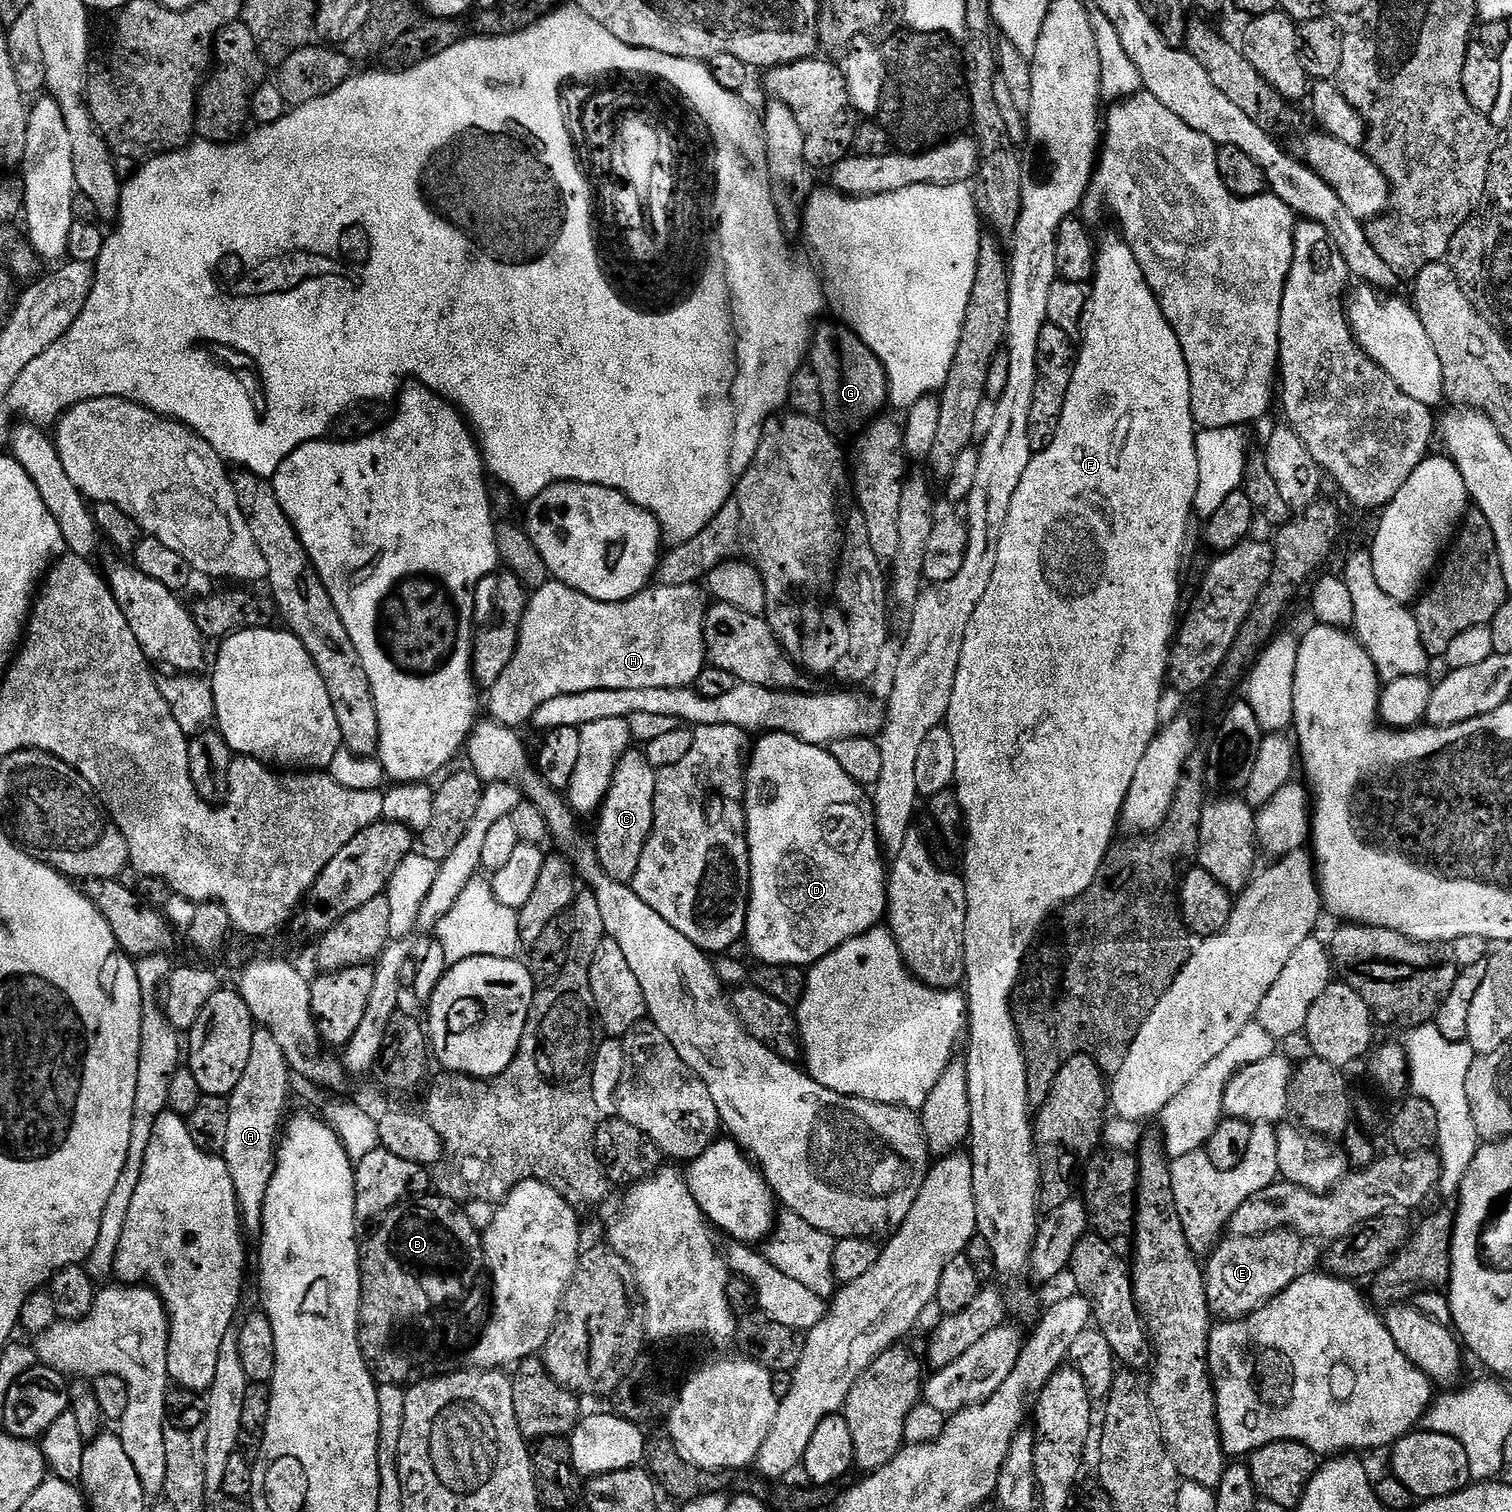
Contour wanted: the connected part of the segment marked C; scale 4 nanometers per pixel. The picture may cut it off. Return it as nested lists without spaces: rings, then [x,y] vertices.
[[[629,750],[614,770],[614,780],[600,807],[596,820],[596,841],[594,847],[602,870],[610,878],[631,885],[634,870],[638,870],[638,858],[648,841],[654,822],[654,790],[657,769],[650,766],[647,751]]]

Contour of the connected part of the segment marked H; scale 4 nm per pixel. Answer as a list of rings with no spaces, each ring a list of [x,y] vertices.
[[[549,579],[548,583],[535,589],[528,597],[528,609],[522,618],[520,627],[520,637],[514,658],[510,666],[506,666],[506,671],[502,673],[502,678],[494,682],[494,686],[487,693],[486,712],[491,719],[498,724],[516,730],[521,726],[527,725],[531,721],[534,710],[542,706],[544,702],[550,702],[552,698],[558,698],[564,694],[582,694],[590,690],[651,690],[658,688],[686,688],[695,685],[698,674],[706,666],[706,653],[704,650],[704,614],[706,611],[706,596],[697,585],[690,586],[649,586],[644,591],[638,593],[634,598],[623,600],[622,602],[598,602],[570,586],[566,586],[560,580]]]

